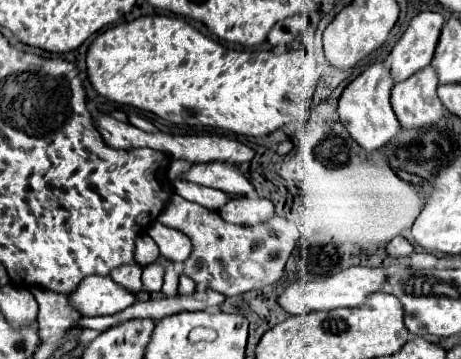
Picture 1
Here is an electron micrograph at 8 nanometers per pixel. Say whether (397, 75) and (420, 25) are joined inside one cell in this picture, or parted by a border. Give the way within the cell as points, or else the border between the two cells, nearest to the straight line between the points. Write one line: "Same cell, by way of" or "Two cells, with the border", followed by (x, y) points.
Same cell, by way of (405, 70), (420, 46)

